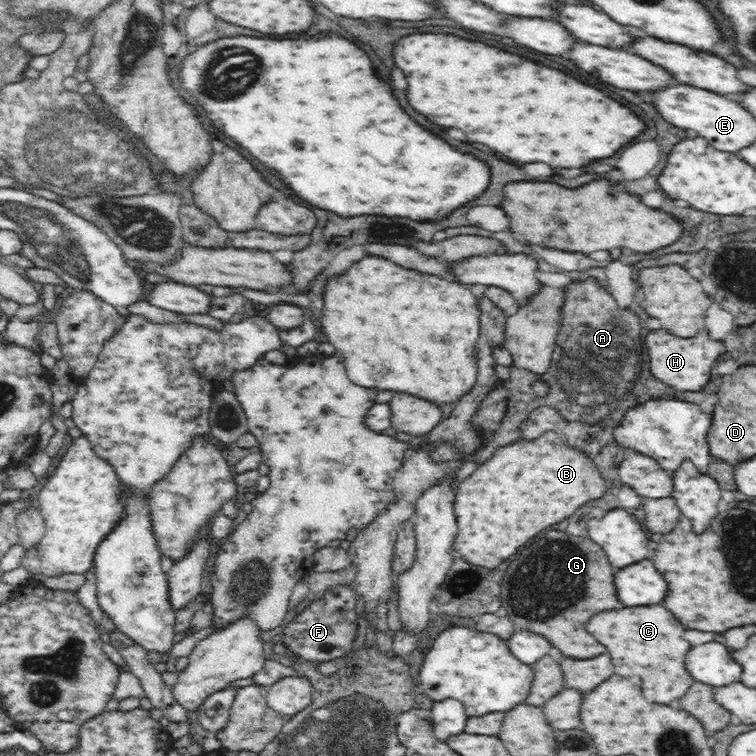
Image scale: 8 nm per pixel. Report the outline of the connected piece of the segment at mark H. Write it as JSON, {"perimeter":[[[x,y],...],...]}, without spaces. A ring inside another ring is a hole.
{"perimeter":[[[656,330],[654,334],[648,334],[646,344],[650,350],[650,371],[654,377],[680,392],[700,392],[708,384],[712,366],[716,364],[718,356],[724,354],[724,344],[710,340],[708,332],[700,332],[692,340],[678,340],[666,330]]]}

